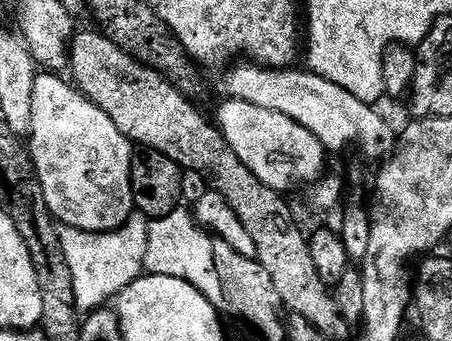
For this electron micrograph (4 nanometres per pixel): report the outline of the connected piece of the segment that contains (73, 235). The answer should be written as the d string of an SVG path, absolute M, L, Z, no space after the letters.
M134 210L118 231L106 231L103 235L79 231L74 227L60 228L61 252L71 273L73 302L78 312L92 313L98 310L107 299L112 300L124 287L142 278L150 222L142 211Z

